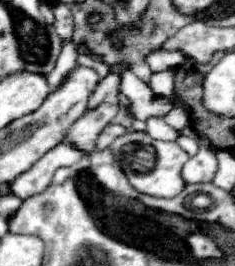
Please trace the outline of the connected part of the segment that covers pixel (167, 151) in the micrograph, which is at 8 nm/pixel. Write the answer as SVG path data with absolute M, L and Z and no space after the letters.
M127 132L111 144L111 152L125 176L129 178L129 184L143 194L157 198L173 198L185 188L181 168L189 160L189 156L183 148L177 146L177 142L155 140L147 132Z

